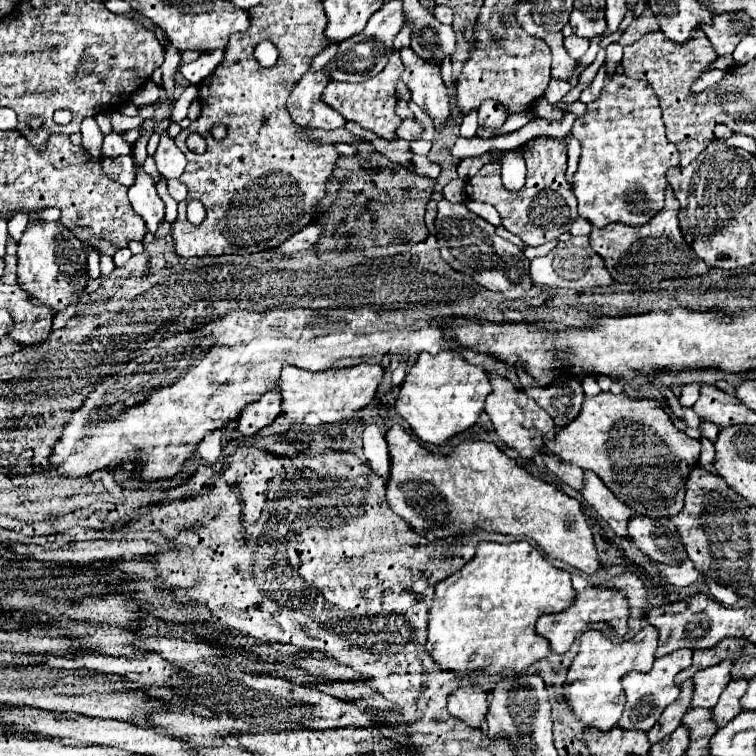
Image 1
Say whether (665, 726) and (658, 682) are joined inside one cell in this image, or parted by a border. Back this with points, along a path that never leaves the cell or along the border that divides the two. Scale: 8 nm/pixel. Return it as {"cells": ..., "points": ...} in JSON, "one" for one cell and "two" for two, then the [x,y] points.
{"cells":"two","points":[[647,732],[652,730],[652,727],[654,727],[661,714],[665,711],[665,708],[669,707],[670,703],[676,701],[681,689]]}

